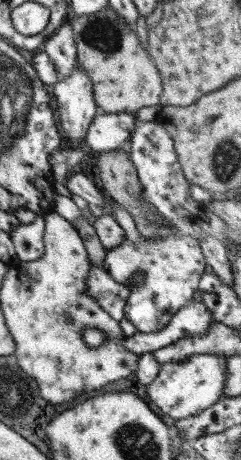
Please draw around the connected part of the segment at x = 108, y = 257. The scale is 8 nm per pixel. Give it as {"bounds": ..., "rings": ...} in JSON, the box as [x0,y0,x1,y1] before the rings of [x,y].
{"bounds":[101,206,205,333],"rings":[[[112,206],[107,210],[109,218],[124,229],[124,240],[120,244],[105,250],[101,268],[114,281],[126,285],[132,275],[142,273],[142,280],[126,287],[129,291],[124,304],[125,318],[134,325],[136,332],[150,333],[158,331],[172,315],[192,299],[198,280],[204,273],[205,259],[196,238],[192,236],[167,236],[162,239],[144,239],[138,235],[132,219],[124,208]]]}

